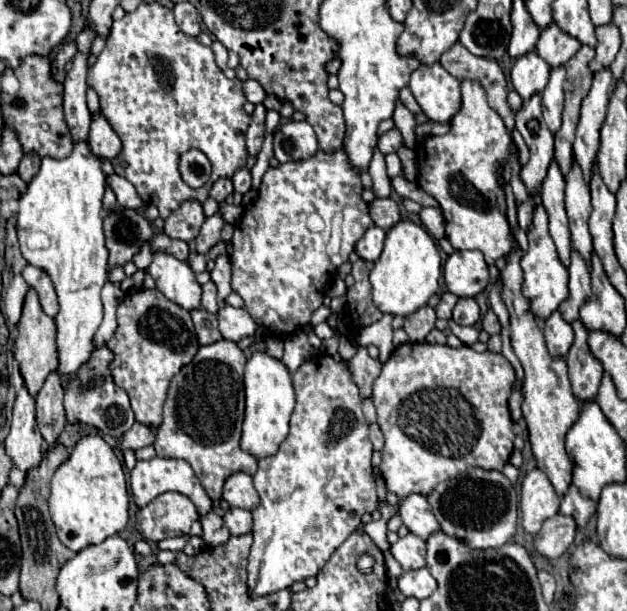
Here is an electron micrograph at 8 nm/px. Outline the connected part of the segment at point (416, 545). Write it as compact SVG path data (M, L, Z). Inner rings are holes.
M413 533L397 539L397 543L391 545L391 553L405 571L425 567L425 541Z

